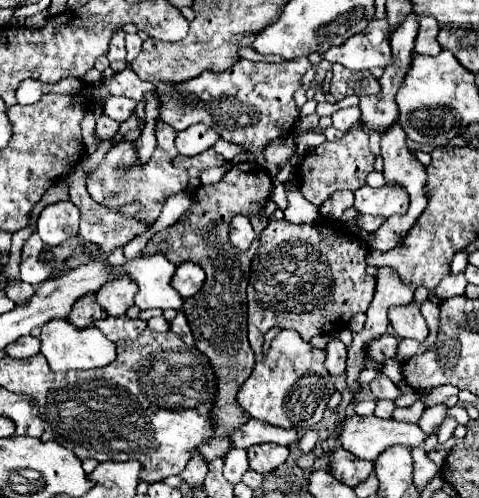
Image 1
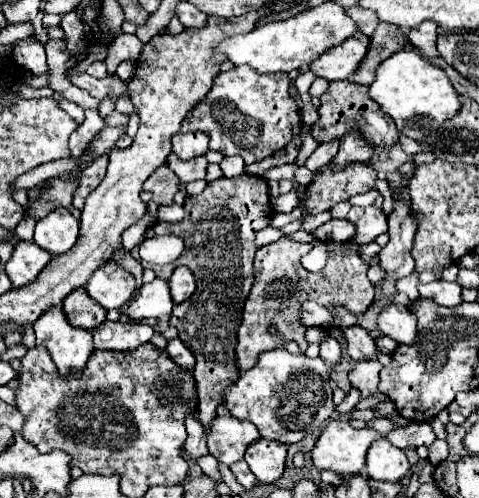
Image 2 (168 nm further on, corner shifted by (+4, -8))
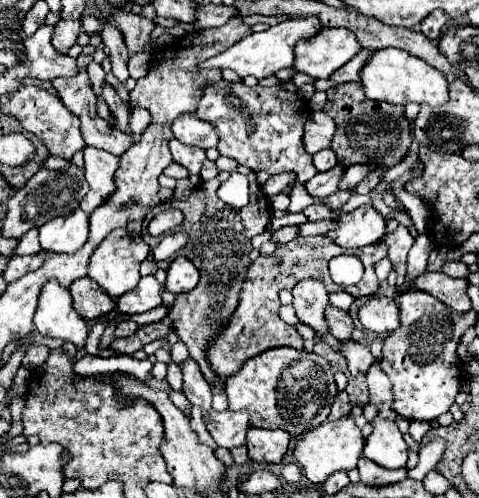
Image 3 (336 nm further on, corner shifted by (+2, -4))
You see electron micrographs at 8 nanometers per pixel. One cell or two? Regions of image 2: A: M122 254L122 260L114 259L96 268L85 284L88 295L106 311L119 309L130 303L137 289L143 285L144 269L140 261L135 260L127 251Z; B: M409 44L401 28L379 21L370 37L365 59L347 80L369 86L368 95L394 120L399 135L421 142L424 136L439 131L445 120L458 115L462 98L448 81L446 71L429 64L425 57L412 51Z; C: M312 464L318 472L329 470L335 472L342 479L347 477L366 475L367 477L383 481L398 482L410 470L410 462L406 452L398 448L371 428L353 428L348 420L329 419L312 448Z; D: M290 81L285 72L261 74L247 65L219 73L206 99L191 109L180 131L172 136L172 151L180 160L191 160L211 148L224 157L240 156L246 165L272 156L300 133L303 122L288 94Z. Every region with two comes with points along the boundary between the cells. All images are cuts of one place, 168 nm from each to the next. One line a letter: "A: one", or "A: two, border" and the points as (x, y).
A: two, border (118, 260), (134, 278), (137, 288)
B: two, border (409, 47), (392, 53), (375, 70), (369, 86)
C: two, border (382, 437), (376, 439), (367, 448), (364, 465), (364, 472), (366, 474)
D: two, border (180, 131), (203, 131), (209, 139), (210, 147)

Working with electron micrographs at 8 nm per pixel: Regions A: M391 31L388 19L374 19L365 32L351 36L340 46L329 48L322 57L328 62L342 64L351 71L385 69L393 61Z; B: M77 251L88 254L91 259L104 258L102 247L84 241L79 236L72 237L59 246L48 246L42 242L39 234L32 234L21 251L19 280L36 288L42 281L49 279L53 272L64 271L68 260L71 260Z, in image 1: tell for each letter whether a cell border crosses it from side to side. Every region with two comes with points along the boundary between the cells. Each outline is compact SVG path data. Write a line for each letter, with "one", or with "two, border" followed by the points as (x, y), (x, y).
A: one
B: one

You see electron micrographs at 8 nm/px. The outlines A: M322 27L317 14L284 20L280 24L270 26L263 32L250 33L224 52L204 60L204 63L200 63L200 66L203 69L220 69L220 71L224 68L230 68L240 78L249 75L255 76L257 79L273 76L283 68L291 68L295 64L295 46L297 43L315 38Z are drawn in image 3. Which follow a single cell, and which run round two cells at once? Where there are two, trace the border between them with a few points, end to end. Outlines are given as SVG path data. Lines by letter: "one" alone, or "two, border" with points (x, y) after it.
A: one

